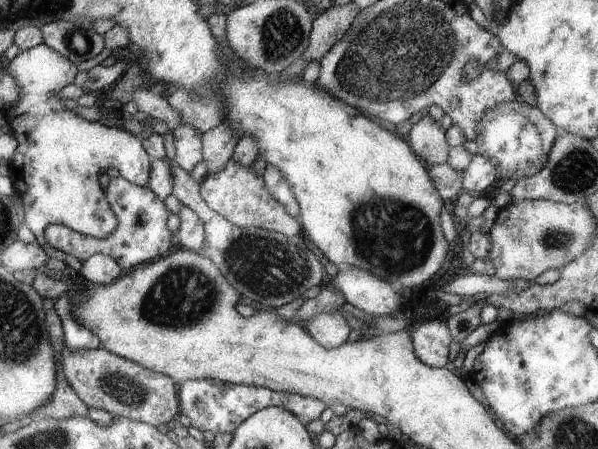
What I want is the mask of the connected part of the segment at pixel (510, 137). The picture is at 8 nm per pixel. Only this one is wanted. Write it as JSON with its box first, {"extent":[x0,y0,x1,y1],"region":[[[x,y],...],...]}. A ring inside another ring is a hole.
{"extent":[475,101,557,179],"region":[[[523,101],[498,102],[488,110],[487,118],[478,126],[478,136],[475,141],[479,145],[479,154],[486,157],[498,170],[499,179],[520,178],[538,174],[557,140],[556,126],[537,108]]]}

